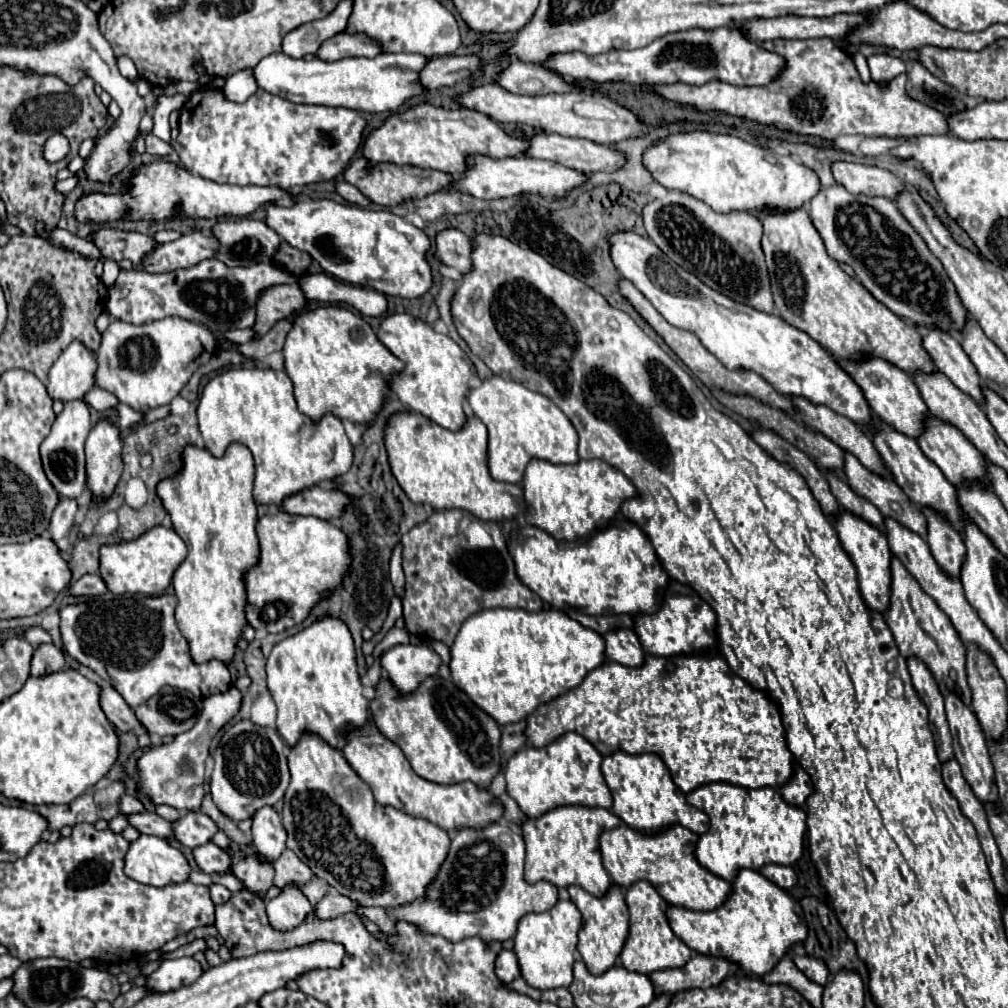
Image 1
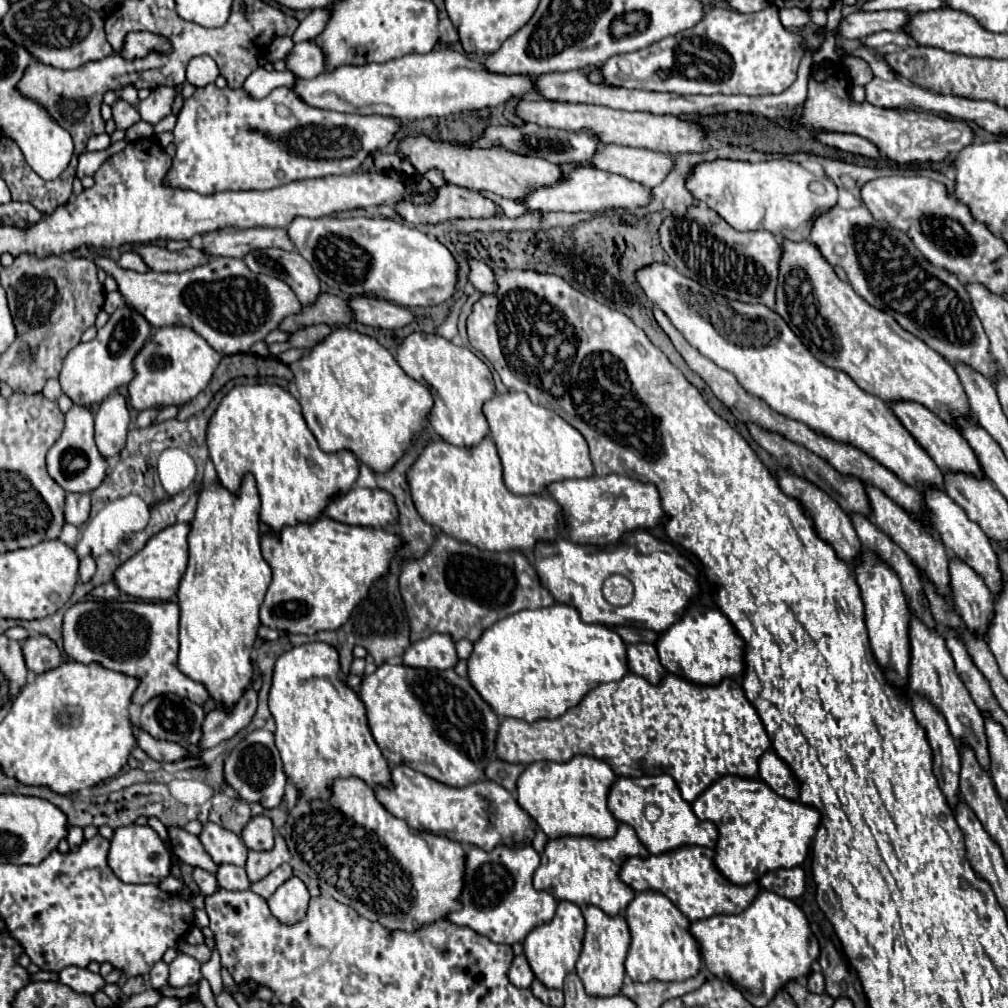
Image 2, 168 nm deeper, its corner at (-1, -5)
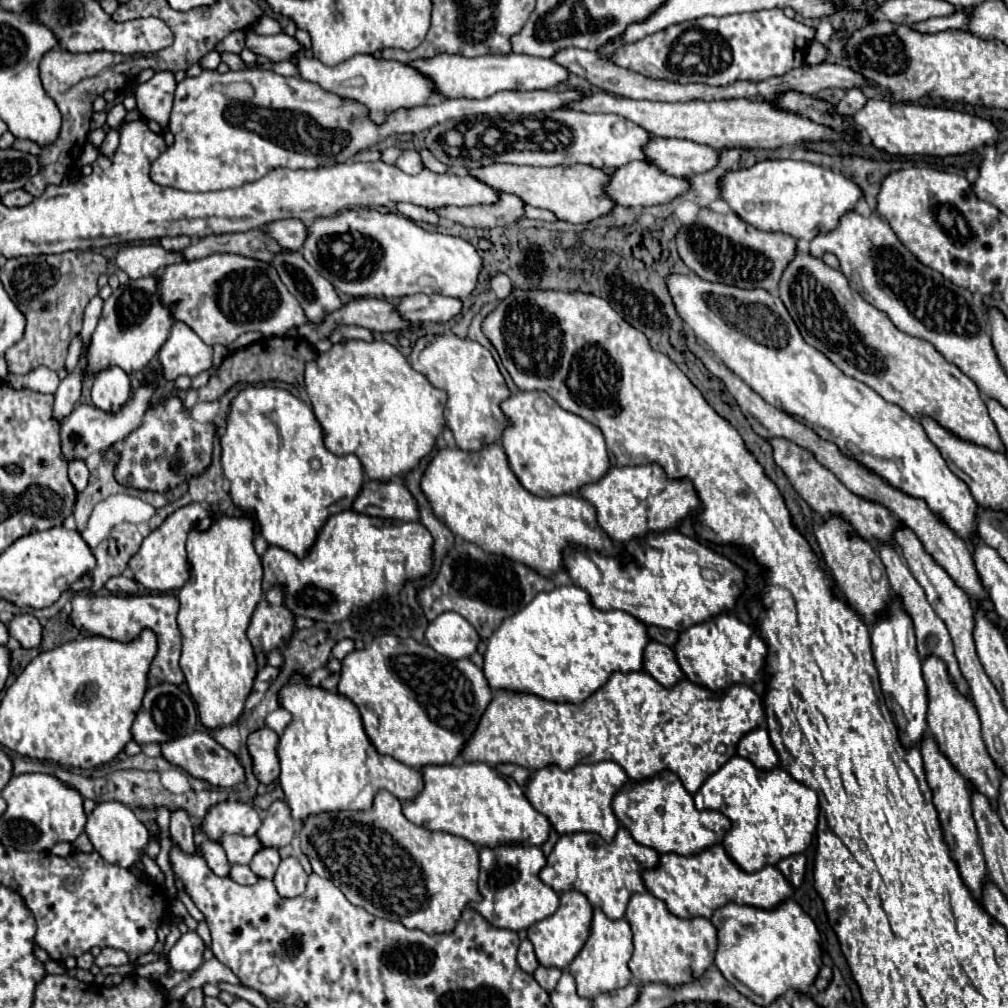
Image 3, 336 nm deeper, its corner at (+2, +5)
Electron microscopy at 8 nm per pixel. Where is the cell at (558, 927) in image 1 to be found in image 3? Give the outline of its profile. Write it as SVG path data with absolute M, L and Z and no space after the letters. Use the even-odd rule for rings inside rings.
M565 891L559 897L557 911L551 917L547 917L543 921L537 921L535 925L531 925L527 929L527 937L533 943L537 961L543 967L563 969L563 967L567 967L575 959L575 955L581 951L583 943L589 937L591 911L593 911L593 907L591 907L591 903L587 901L587 897L583 893L579 893L579 891Z

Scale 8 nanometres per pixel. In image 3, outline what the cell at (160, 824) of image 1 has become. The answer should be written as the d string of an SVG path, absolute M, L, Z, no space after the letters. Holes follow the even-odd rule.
M205 839L201 843L201 853L203 853L203 859L207 861L207 865L219 875L219 877L225 877L229 873L229 861L225 857L225 851L219 843L215 841L209 841Z

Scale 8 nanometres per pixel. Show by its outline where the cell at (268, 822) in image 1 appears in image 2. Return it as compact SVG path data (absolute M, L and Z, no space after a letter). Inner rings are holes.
M266 815L252 817L242 829L242 841L248 849L268 851L274 843L274 825Z

